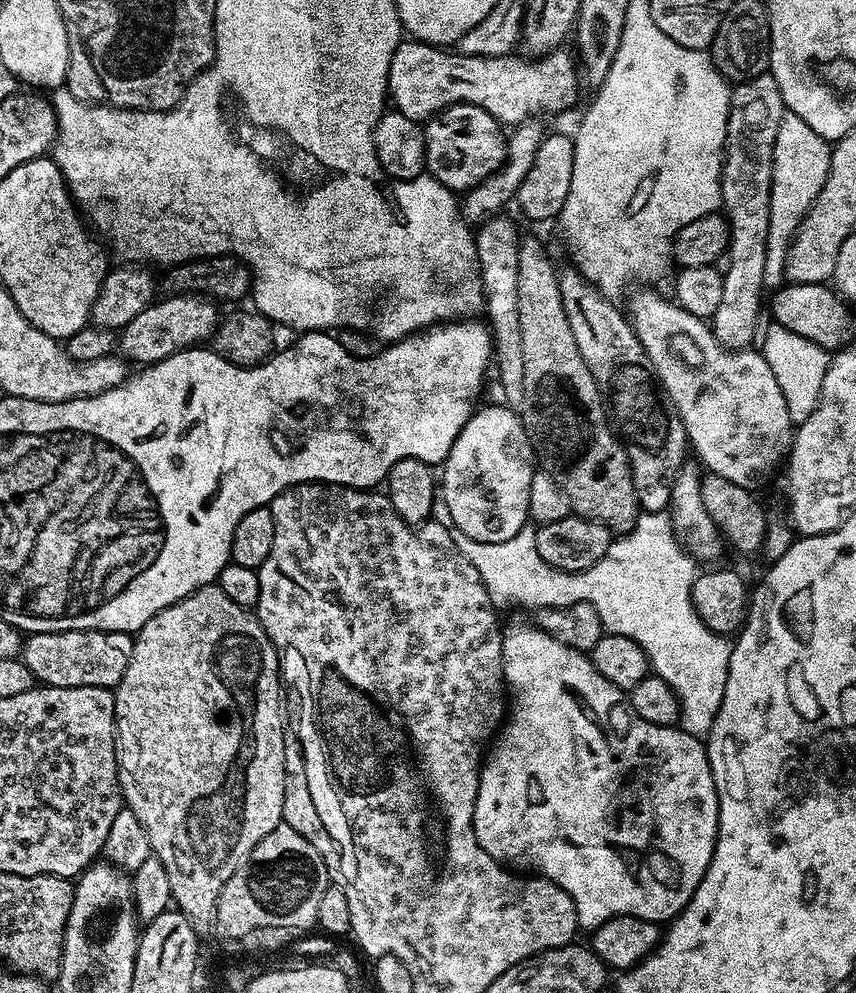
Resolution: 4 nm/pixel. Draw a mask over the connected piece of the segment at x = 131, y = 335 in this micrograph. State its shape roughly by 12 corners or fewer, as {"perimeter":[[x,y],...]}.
{"perimeter":[[168,294],[119,329],[118,352],[156,364],[216,335],[209,297]]}

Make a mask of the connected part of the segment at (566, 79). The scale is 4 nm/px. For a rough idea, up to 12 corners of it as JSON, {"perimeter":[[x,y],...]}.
{"perimeter":[[408,38],[388,94],[417,122],[452,104],[501,125],[575,106],[573,53],[465,56]]}

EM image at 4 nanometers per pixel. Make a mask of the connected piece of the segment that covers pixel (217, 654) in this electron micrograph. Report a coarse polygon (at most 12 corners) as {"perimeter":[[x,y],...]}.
{"perimeter":[[219,583],[135,633],[120,792],[211,929],[283,821],[280,658]]}

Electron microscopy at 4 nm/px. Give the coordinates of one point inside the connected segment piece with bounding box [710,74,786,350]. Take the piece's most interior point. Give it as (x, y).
(757, 108)

